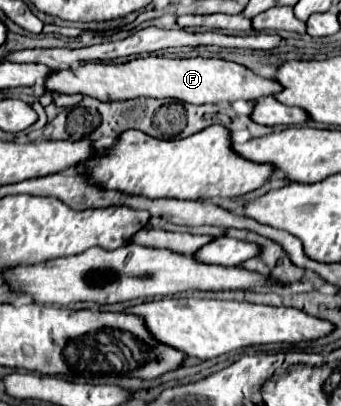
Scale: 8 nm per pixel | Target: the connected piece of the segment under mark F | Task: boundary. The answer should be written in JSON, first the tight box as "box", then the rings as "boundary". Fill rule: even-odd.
{"box":[47,56,283,104],"boundary":[[[143,56],[123,64],[87,62],[77,70],[55,70],[47,78],[49,92],[85,94],[97,100],[131,100],[131,98],[175,98],[187,104],[219,104],[235,100],[257,102],[263,96],[275,96],[283,90],[273,78],[263,78],[251,72],[247,66],[219,60],[219,58],[165,58],[165,56]]]}

